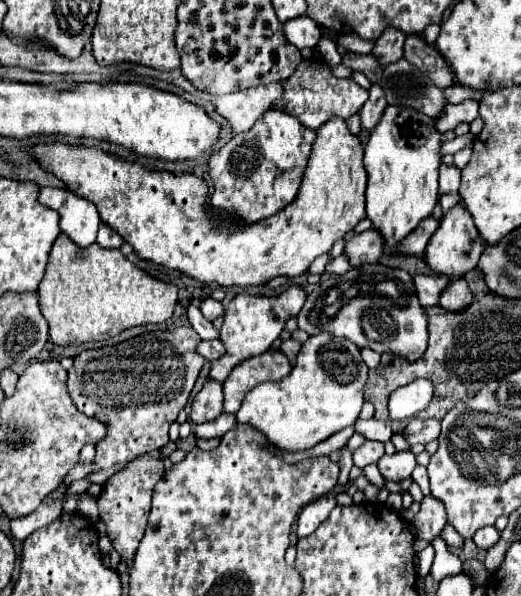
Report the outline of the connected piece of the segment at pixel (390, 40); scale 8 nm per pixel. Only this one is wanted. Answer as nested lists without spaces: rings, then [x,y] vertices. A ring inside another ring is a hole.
[[[385,31],[375,41],[375,47],[371,53],[385,67],[385,65],[391,65],[403,57],[403,43],[405,43],[403,31]]]

